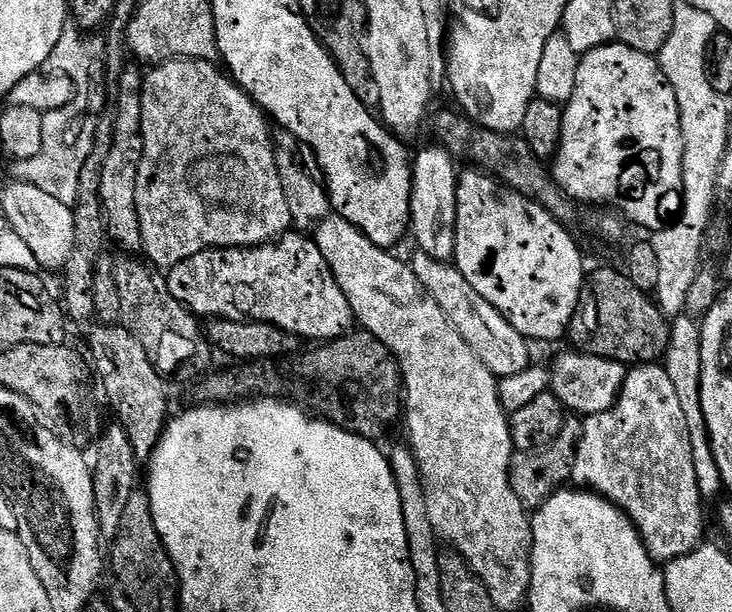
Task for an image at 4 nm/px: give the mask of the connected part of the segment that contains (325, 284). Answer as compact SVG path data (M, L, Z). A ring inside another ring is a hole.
M295 230L255 248L207 248L174 265L166 279L170 294L200 318L266 322L299 336L304 342L331 342L354 328L350 302L346 302L346 294L342 294L332 272L328 271L328 263L322 258L315 239Z

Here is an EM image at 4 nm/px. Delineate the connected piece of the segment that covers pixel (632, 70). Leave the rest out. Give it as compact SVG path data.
M619 42L603 44L583 53L578 66L574 94L563 105L562 138L550 171L561 190L577 205L601 204L613 208L625 221L649 228L649 233L663 232L679 217L684 206L682 182L682 134L680 111L674 90L660 72L653 57L635 52Z

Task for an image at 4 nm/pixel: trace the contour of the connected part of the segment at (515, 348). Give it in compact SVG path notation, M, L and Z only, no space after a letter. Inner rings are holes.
M417 251L415 255L416 257L411 257L410 263L418 282L422 282L434 302L442 306L448 321L458 330L458 334L462 334L462 338L466 338L474 354L482 358L482 362L496 377L517 376L530 367L529 341L518 330L514 330L508 319L494 306L490 306L490 302L486 302L486 298L482 298L482 294L478 294L478 290L474 290L470 282L466 282L466 278L457 268L451 263L430 258L421 251Z

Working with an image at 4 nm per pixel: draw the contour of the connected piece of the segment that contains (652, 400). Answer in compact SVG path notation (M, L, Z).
M663 363L637 364L629 367L624 377L624 385L620 391L620 397L617 398L614 407L609 412L594 414L583 421L580 440L576 444L576 461L574 462L571 483L579 486L581 489L603 496L611 504L623 510L631 518L635 528L639 530L640 537L644 539L646 550L650 553L652 559L657 562L677 560L686 554L690 554L694 549L705 543L704 508L706 508L706 504L700 498L698 474L694 472L694 446L690 446L690 426L686 424L686 410L682 410L682 402L678 399L678 394L670 382L670 374L666 374Z

